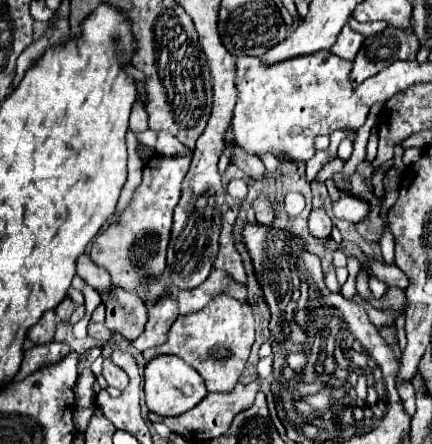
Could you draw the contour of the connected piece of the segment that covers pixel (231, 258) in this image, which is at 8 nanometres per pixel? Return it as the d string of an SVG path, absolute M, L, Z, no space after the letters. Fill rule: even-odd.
M235 207L227 209L221 217L223 227L221 227L219 251L217 251L217 257L213 261L213 267L227 271L235 281L247 285L247 273L245 273L245 267L243 267L243 259L237 251L237 243L235 243L235 237L233 237L235 219L237 219L237 209Z

